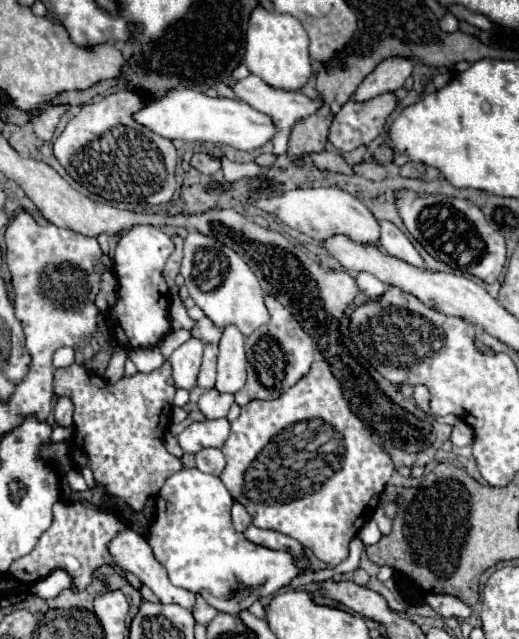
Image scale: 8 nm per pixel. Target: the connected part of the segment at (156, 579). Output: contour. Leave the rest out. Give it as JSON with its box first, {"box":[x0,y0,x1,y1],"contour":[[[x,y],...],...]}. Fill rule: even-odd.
{"box":[110,529,196,611],"contour":[[[132,529],[122,531],[120,535],[114,537],[114,541],[112,541],[112,545],[110,545],[110,553],[112,553],[112,557],[116,557],[116,567],[118,567],[120,571],[130,571],[130,573],[134,573],[144,585],[148,585],[148,587],[154,591],[154,595],[156,595],[162,603],[178,603],[178,605],[182,605],[182,607],[186,607],[186,609],[190,609],[190,611],[194,609],[196,597],[194,597],[190,591],[180,589],[180,587],[174,587],[174,585],[170,583],[168,571],[164,569],[162,563],[158,563],[158,559],[156,559],[154,553],[152,553],[152,547],[148,545],[148,541],[146,541],[140,533],[136,533],[136,531],[132,531]]]}

